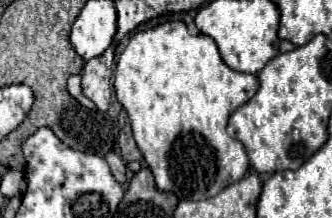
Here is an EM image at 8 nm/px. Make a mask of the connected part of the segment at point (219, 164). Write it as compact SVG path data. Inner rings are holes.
M167 20L131 36L115 68L115 94L129 114L137 146L153 170L159 190L171 190L181 200L207 200L227 184L241 180L249 170L249 158L239 140L227 134L227 120L233 110L255 96L259 80L255 74L231 70L219 56L211 36L193 36L185 22Z

